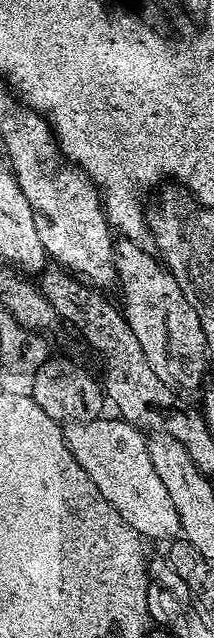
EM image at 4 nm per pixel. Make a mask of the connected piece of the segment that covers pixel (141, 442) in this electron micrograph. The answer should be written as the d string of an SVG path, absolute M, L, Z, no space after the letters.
M100 417L84 423L66 424L63 439L73 453L77 465L89 473L101 497L121 513L121 517L144 540L167 539L180 534L177 509L169 499L164 482L150 460L148 438L139 428L118 417Z

